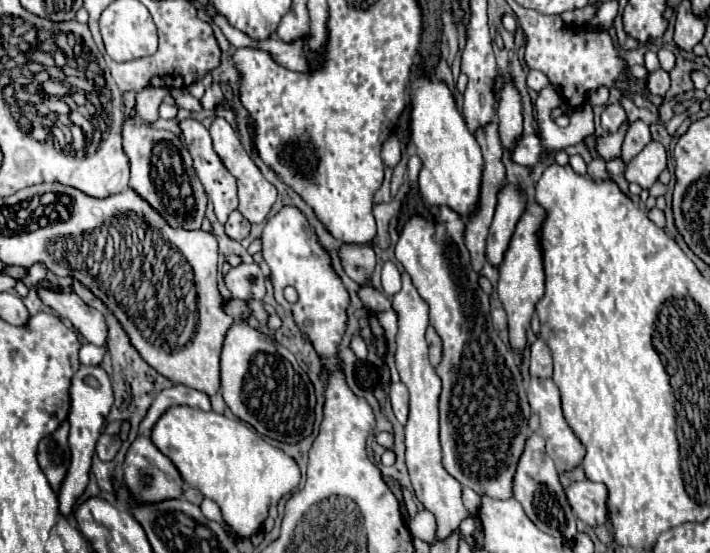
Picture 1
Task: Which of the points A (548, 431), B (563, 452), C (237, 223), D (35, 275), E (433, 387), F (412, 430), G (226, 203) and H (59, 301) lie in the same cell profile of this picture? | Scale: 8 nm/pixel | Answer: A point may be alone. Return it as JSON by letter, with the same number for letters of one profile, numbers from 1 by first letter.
{"A":1,"B":1,"C":2,"D":3,"E":4,"F":4,"G":5,"H":6}

